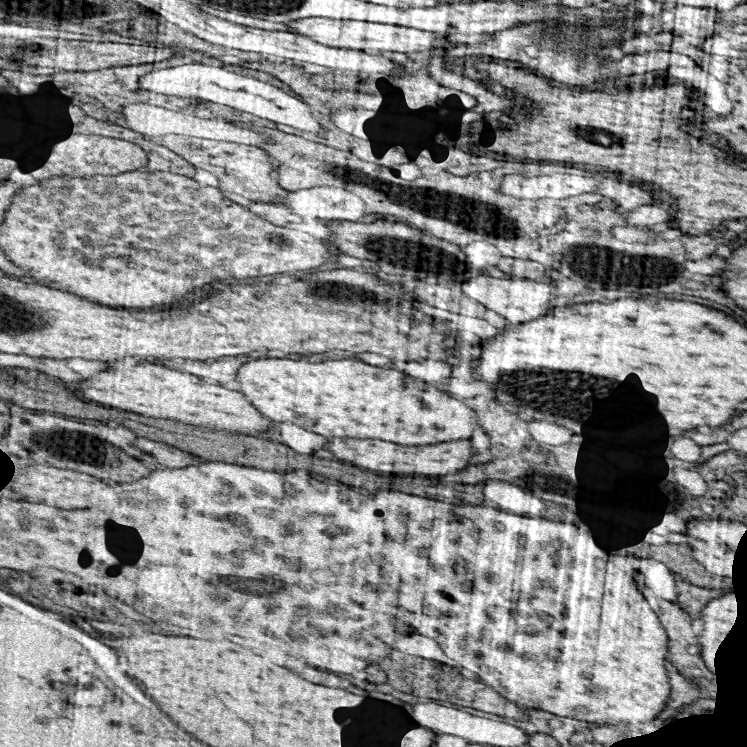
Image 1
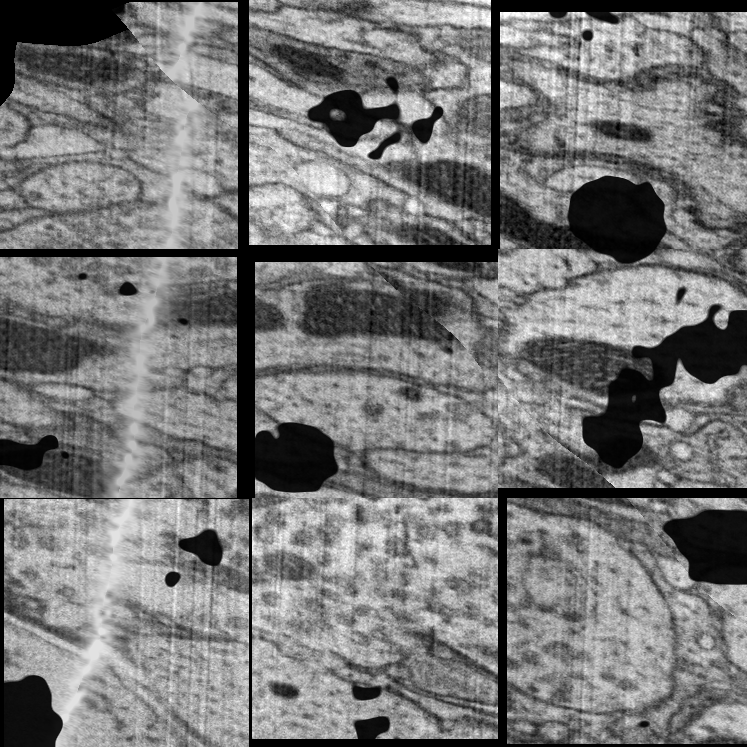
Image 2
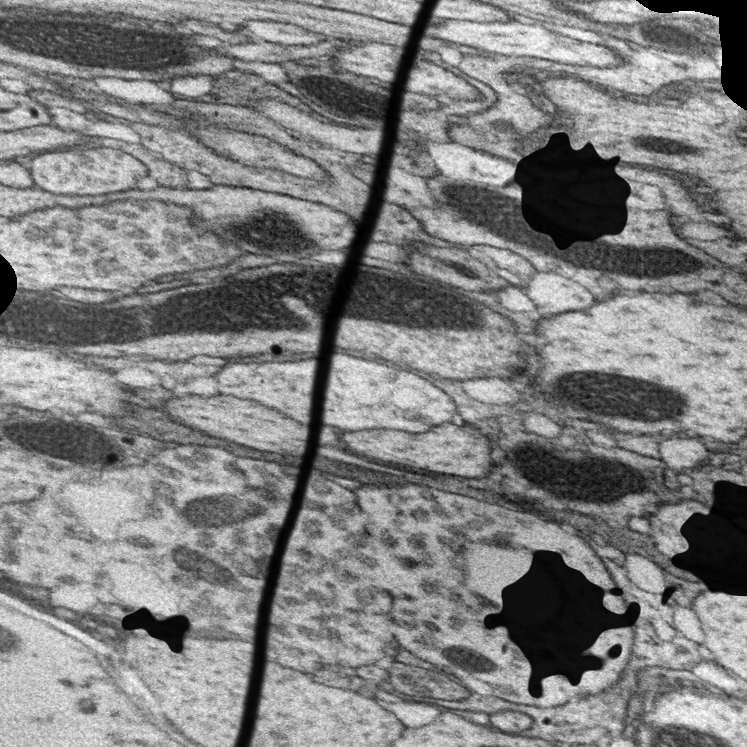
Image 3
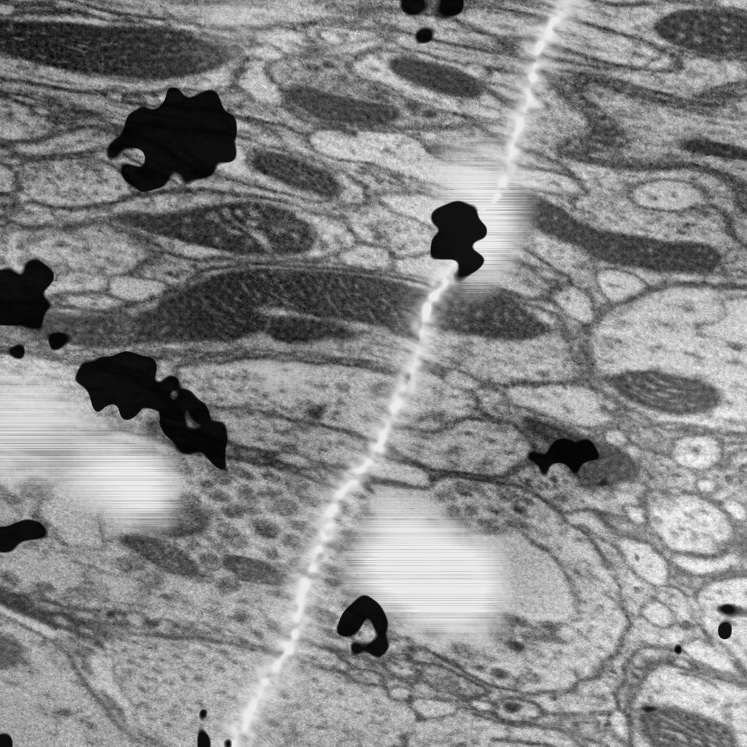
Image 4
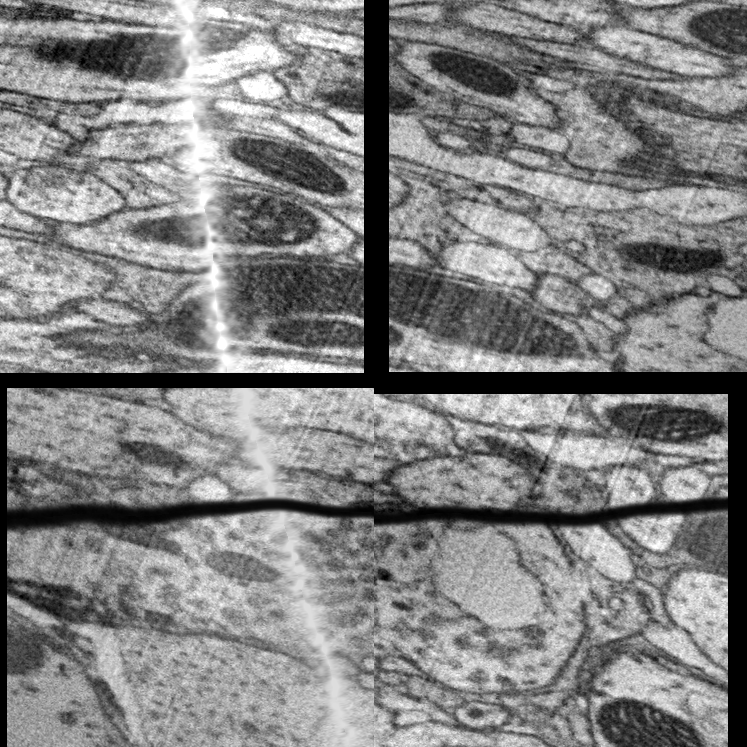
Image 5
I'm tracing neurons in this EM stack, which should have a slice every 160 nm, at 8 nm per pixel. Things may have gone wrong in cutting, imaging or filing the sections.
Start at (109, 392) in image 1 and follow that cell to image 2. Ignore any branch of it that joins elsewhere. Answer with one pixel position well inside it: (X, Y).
(224, 424)

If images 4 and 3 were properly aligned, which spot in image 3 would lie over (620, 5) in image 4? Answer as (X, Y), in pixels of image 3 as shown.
(604, 9)

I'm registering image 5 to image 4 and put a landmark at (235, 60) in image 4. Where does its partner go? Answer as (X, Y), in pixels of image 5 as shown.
(225, 46)

